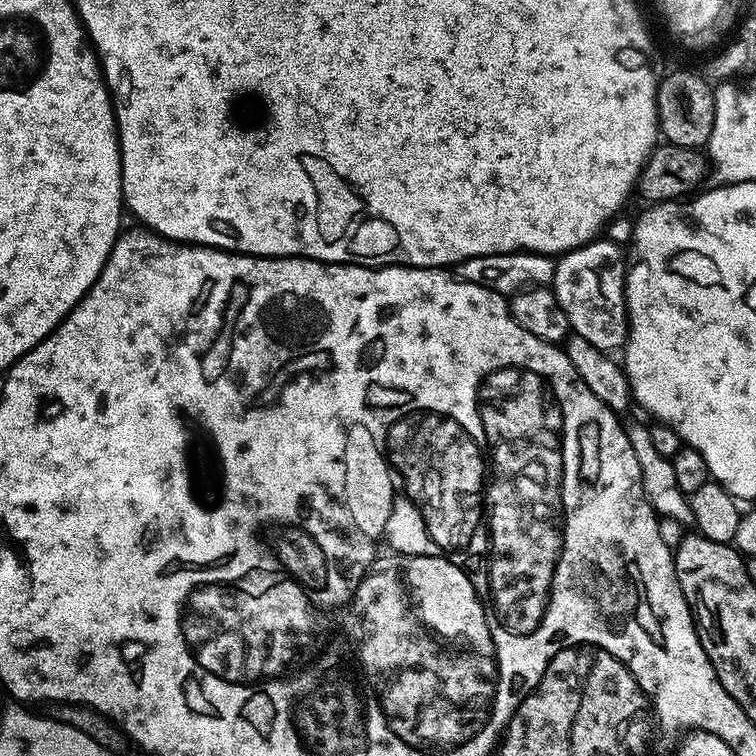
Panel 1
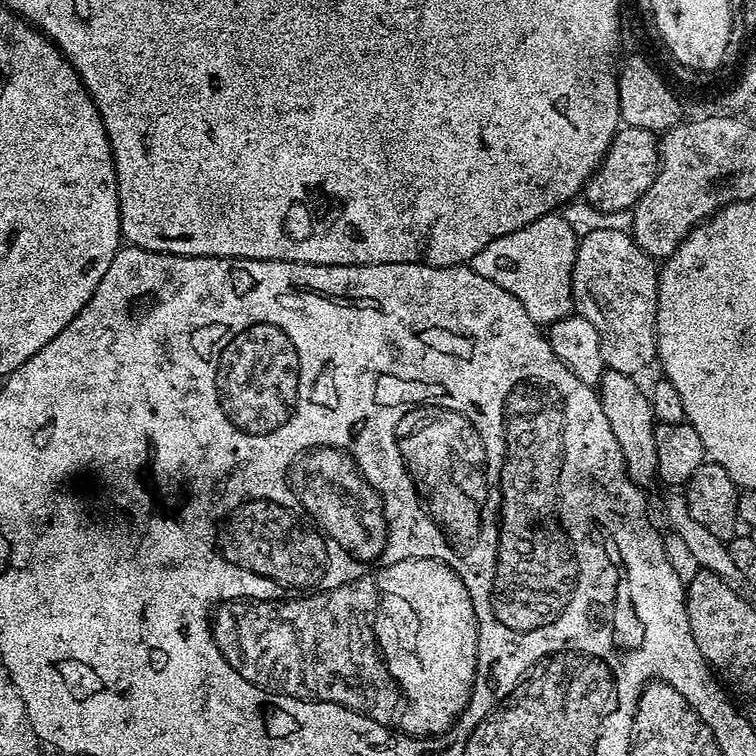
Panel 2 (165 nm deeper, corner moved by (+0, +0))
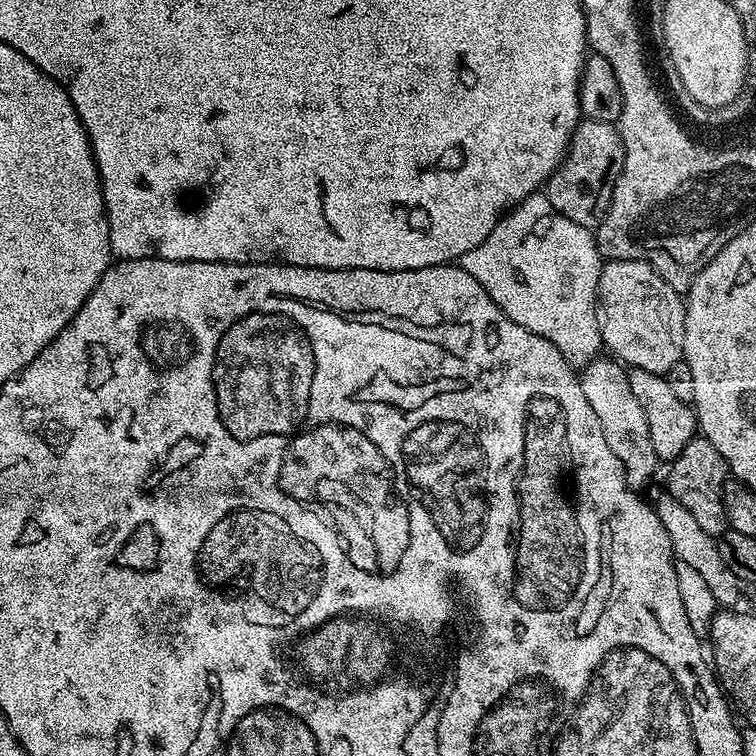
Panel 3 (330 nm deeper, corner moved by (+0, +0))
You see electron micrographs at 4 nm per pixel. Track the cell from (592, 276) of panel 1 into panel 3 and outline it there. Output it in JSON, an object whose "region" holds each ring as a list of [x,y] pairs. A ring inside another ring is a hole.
{"region":[[[610,260],[601,267],[598,282],[600,338],[620,364],[661,374],[681,363],[684,355],[685,297],[667,284],[646,262]]]}

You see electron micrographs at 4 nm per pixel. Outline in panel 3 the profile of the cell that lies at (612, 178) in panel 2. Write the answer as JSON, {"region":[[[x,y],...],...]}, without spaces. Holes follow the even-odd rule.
{"region":[[[581,119],[563,160],[554,169],[546,185],[550,206],[554,206],[558,214],[566,214],[570,222],[578,222],[578,226],[595,230],[610,206],[612,191],[623,165],[624,143],[619,127],[616,124]]]}

